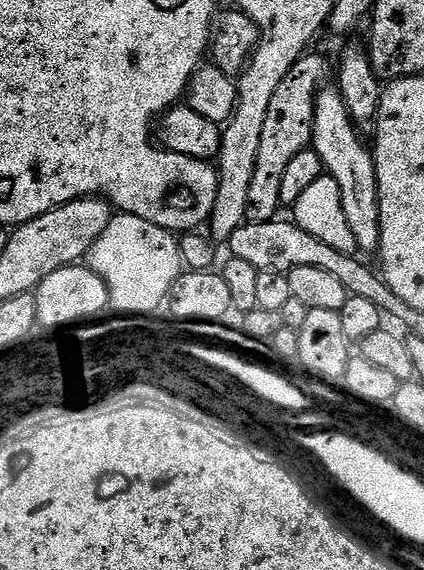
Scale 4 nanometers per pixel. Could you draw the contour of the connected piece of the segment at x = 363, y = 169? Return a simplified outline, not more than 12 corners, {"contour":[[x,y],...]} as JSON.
{"contour":[[338,87],[315,100],[310,147],[341,190],[358,251],[378,253],[372,149]]}

